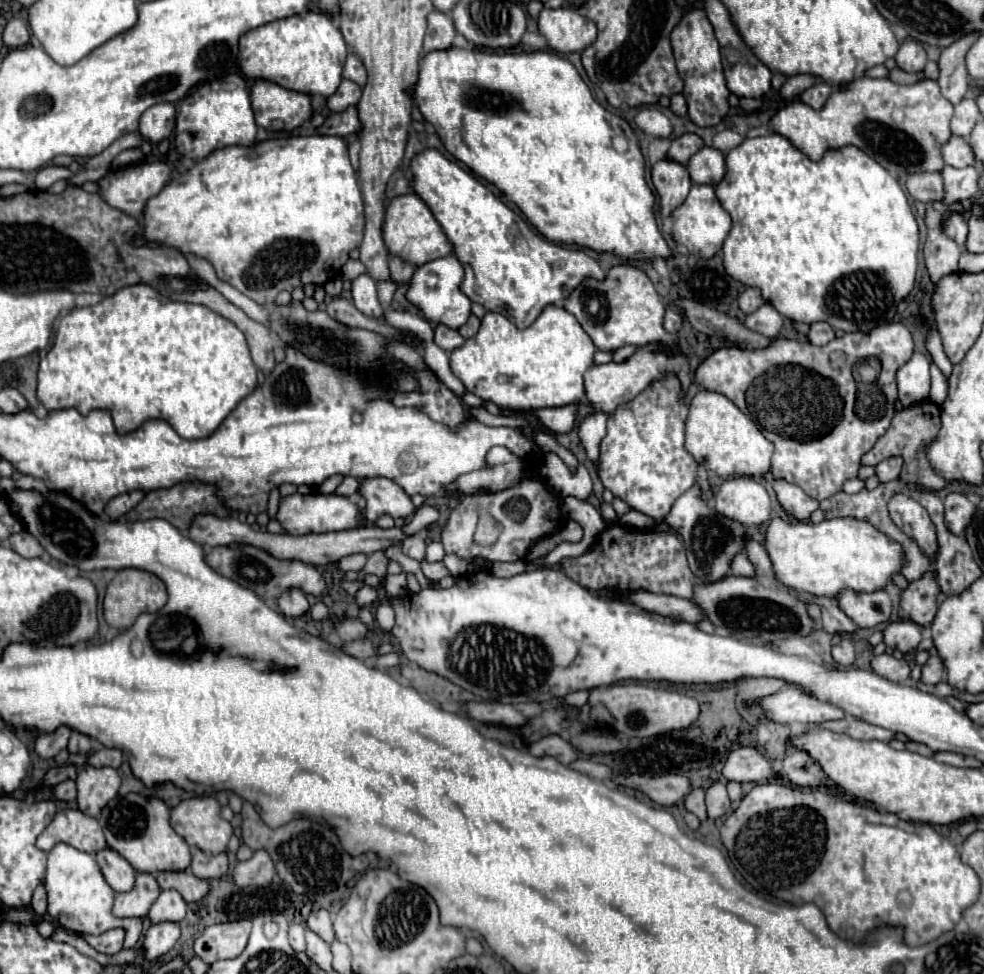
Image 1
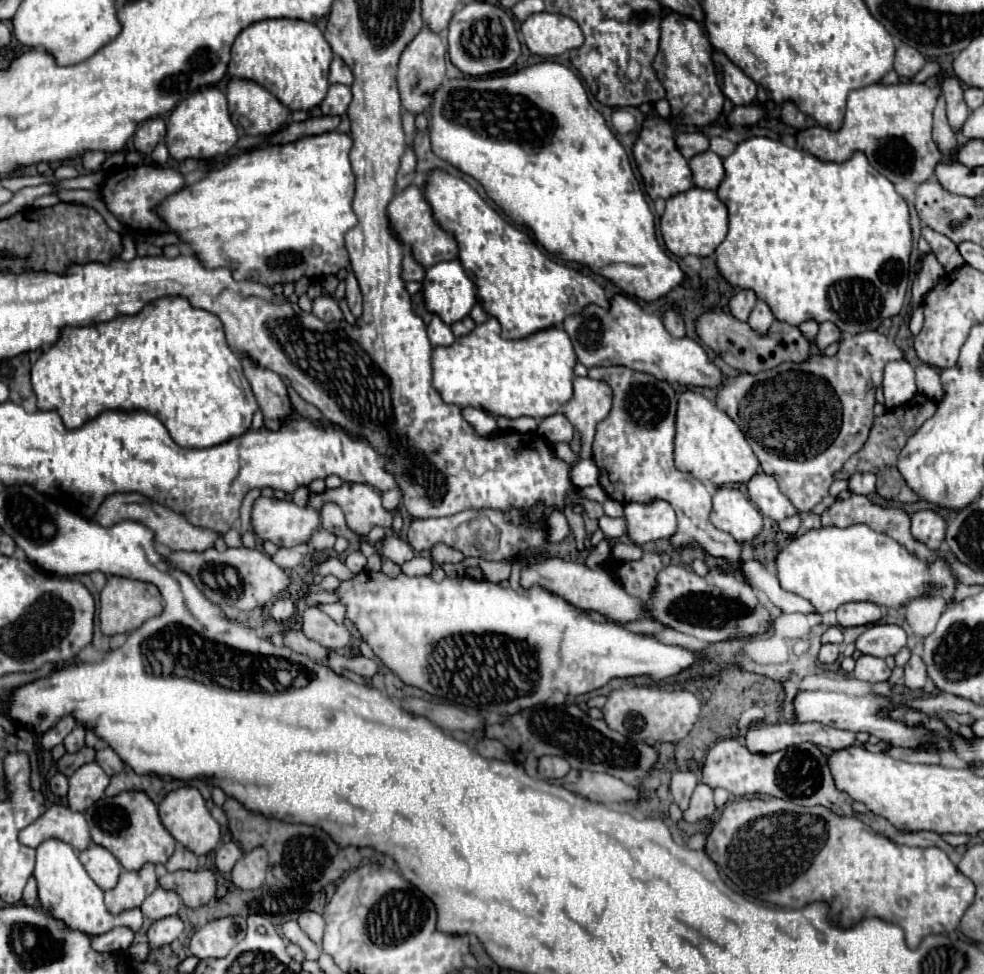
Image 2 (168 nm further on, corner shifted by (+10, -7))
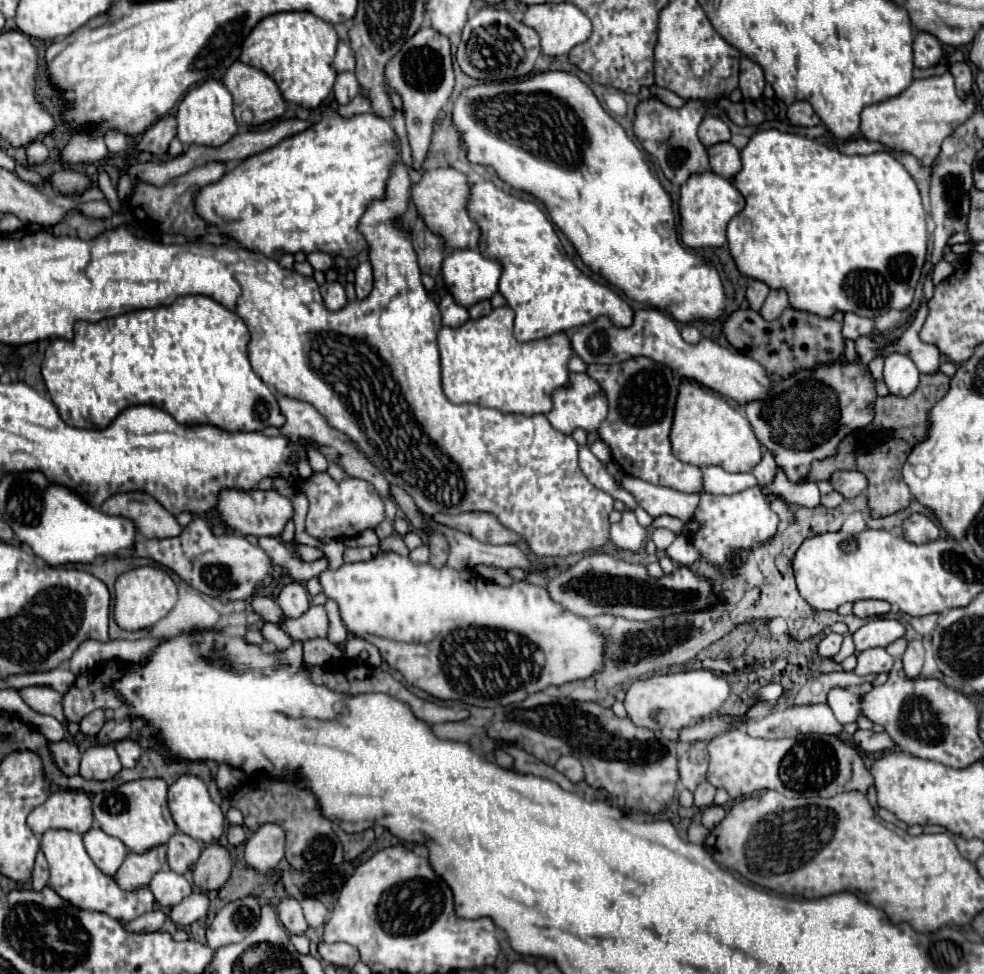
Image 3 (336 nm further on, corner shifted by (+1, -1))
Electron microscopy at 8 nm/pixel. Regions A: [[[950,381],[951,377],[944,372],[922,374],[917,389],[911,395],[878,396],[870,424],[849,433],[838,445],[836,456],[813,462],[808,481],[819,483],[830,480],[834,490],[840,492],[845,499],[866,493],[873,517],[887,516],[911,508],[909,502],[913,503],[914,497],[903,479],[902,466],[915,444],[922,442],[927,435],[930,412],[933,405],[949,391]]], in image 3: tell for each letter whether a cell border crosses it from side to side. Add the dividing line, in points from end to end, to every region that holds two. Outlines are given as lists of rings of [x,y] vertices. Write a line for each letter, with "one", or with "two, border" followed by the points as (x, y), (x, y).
A: two, border (830, 479), (837, 470), (859, 470), (868, 482), (868, 486), (865, 489), (866, 492)

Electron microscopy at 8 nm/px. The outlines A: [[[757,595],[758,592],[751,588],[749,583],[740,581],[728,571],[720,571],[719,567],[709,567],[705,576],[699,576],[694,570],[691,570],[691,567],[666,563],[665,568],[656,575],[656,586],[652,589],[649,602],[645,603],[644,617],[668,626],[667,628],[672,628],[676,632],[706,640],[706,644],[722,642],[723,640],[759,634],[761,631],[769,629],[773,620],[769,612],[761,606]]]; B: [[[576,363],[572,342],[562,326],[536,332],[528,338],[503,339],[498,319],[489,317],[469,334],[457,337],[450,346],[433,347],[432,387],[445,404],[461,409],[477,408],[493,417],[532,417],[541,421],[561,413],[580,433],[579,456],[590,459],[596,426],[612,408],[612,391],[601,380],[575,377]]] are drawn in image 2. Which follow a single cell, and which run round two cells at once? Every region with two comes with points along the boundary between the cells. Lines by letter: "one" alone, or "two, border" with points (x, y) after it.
A: one
B: two, border (574, 376), (572, 378), (571, 397), (559, 408), (559, 412)

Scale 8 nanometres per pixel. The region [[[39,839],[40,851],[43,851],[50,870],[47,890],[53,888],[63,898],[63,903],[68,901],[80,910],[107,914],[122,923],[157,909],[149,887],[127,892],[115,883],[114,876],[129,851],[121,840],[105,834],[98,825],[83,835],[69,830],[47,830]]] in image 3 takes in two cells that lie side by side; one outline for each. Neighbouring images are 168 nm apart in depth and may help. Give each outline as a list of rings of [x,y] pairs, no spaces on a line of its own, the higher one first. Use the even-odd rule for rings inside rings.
[[[96,824],[83,834],[83,843],[97,868],[112,877],[117,874],[129,852],[121,840],[105,834]]]
[[[47,830],[40,839],[40,851],[43,851],[50,870],[47,890],[55,890],[62,902],[70,902],[80,910],[100,912],[122,923],[136,920],[137,917],[154,912],[157,909],[155,898],[149,887],[134,892],[121,890],[114,877],[107,876],[93,863],[83,843],[83,835],[69,830]]]

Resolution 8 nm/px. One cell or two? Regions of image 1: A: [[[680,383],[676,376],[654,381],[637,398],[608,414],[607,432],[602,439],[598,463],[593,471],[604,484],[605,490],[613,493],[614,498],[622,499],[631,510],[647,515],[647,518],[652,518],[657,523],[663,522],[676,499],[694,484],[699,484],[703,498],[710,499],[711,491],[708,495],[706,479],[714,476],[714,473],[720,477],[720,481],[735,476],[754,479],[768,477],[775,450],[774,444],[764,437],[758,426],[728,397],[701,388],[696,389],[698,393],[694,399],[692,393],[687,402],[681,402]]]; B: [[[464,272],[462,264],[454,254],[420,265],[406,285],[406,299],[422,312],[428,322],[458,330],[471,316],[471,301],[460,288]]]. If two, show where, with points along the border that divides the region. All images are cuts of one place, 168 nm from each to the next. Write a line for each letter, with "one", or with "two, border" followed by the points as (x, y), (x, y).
A: two, border (688, 401), (687, 415), (684, 422), (685, 449), (710, 475)
B: one

